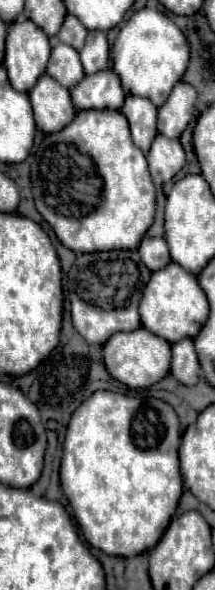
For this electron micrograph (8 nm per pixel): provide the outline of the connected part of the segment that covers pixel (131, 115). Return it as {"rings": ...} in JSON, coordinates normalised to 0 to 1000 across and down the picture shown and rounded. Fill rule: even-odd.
{"rings":[[[591,161],[581,164],[581,178],[563,181],[563,192],[600,205],[600,215],[609,215],[609,229],[619,229],[628,246],[665,259],[684,259],[693,249],[702,249],[702,239],[730,229],[730,219],[721,219],[730,181],[693,168]]]}

